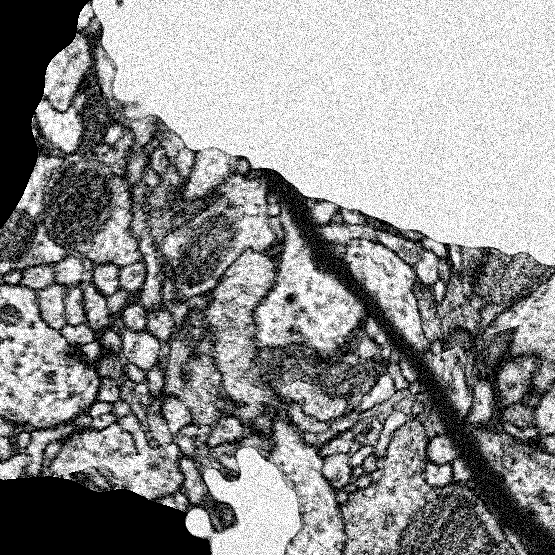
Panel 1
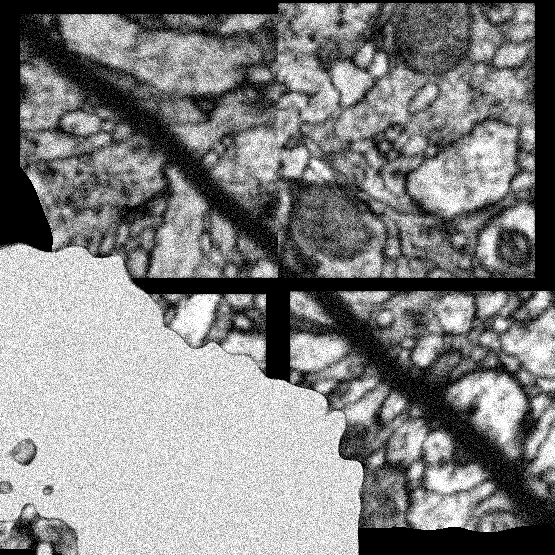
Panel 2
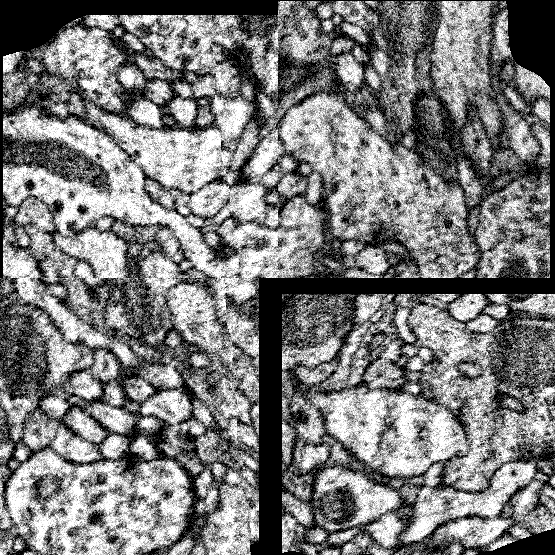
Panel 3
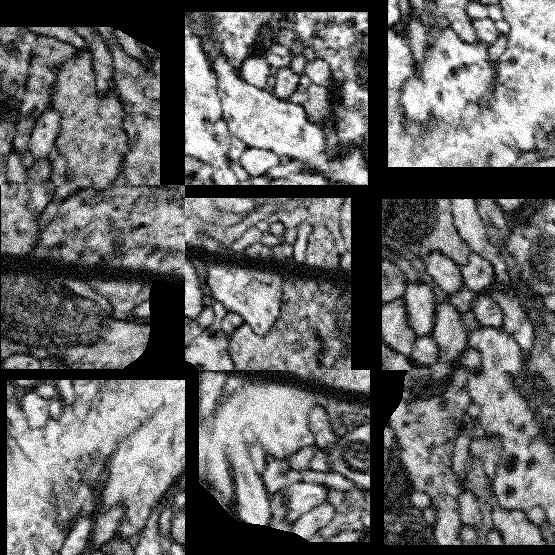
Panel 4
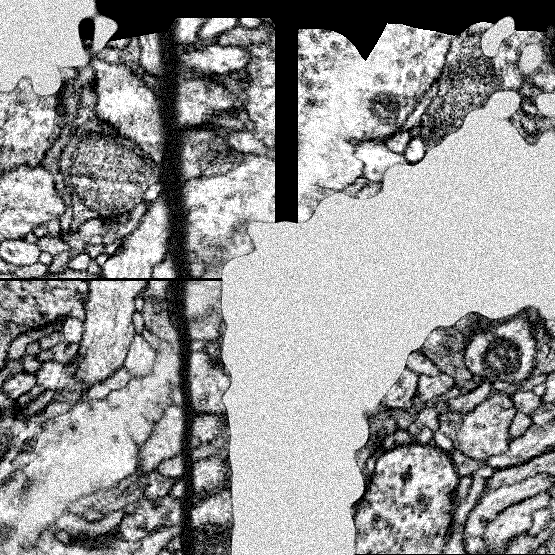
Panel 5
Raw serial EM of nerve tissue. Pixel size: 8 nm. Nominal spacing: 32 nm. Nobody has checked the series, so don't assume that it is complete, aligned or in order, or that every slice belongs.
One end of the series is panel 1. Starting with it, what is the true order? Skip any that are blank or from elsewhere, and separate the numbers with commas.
1, 3, 4, 2, 5

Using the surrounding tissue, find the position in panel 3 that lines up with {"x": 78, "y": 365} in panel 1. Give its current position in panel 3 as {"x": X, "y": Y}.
{"x": 145, "y": 467}

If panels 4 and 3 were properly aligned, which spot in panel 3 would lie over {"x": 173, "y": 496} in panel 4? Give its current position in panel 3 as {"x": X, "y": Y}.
{"x": 497, "y": 70}

